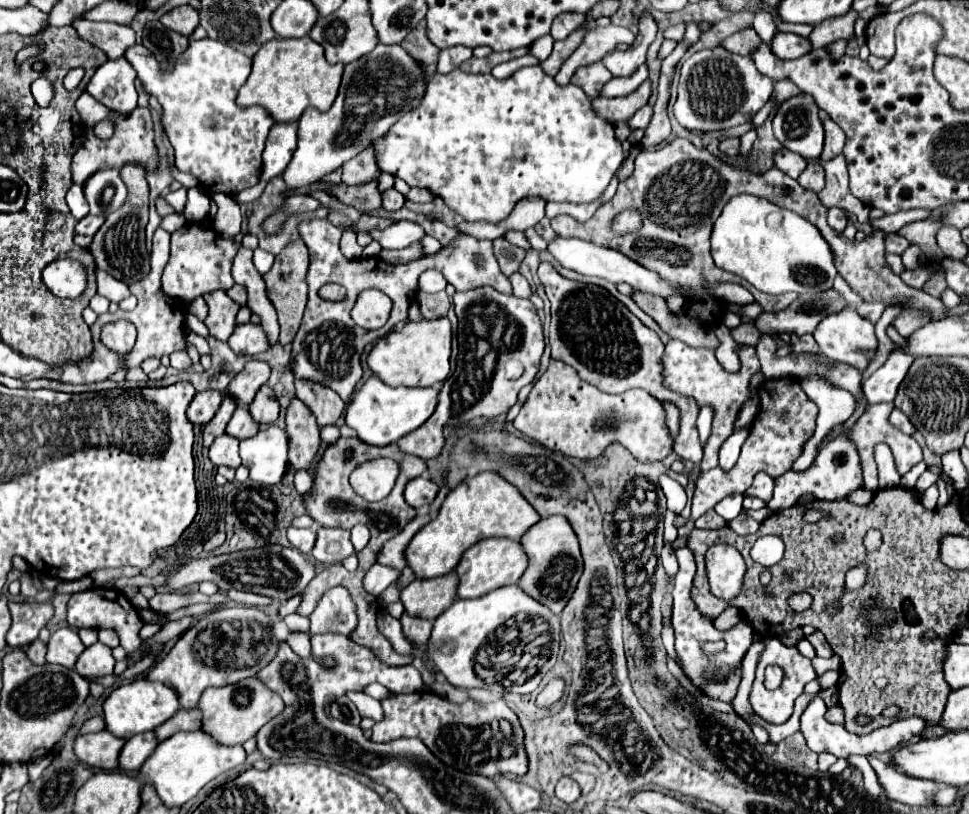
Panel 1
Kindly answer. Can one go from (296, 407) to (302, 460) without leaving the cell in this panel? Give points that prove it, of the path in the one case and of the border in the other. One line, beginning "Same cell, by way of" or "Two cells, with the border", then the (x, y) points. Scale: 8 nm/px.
Same cell, by way of (304, 438)

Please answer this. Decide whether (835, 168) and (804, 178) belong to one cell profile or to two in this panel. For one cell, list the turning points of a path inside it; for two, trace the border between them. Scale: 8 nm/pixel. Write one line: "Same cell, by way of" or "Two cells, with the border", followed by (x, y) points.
Two cells, with the border (818, 194), (823, 190), (823, 187), (826, 183), (826, 173), (823, 169), (823, 166), (820, 163)

